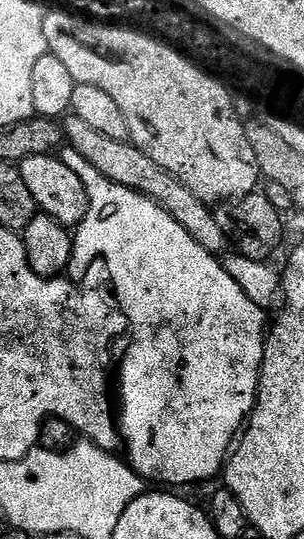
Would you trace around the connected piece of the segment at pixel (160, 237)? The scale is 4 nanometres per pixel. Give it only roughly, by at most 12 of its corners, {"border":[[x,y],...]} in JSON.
{"border":[[66,145],[134,340],[125,458],[219,478],[254,412],[267,312],[158,204]]}

